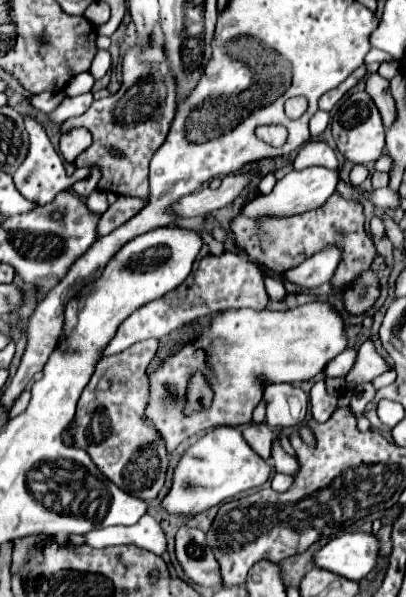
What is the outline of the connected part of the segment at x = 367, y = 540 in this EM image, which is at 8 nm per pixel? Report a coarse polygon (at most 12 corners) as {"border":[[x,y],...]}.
{"border":[[334,536],[312,554],[316,568],[360,580],[378,560],[378,538]]}

